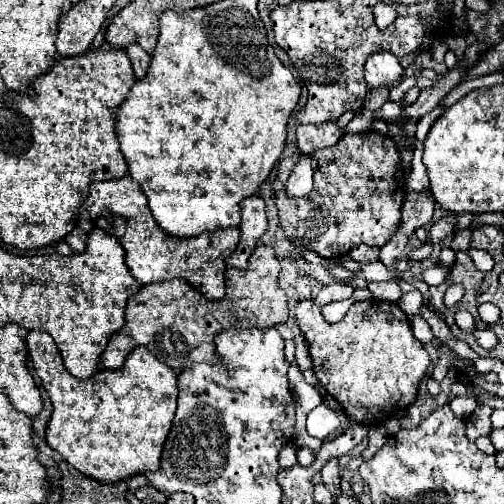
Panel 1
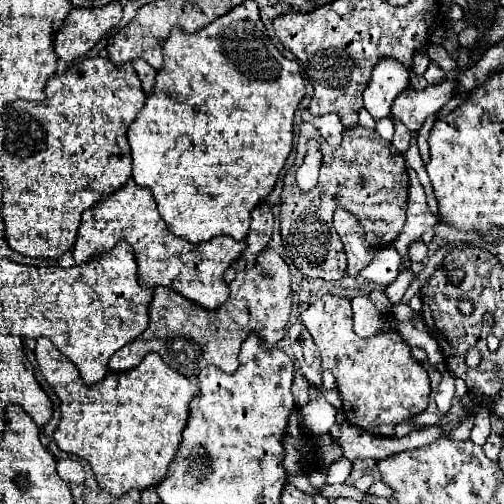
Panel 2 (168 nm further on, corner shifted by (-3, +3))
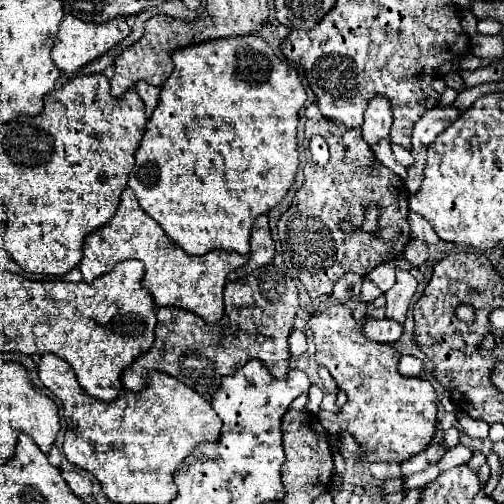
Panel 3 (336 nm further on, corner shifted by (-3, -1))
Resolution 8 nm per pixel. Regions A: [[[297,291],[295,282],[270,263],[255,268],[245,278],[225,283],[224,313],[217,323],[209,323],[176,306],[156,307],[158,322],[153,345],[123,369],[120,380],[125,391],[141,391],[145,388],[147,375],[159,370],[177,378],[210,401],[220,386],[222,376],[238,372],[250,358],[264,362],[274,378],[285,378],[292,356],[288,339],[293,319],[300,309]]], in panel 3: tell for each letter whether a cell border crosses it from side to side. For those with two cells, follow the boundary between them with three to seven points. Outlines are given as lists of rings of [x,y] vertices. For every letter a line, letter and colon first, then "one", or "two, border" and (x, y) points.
A: one

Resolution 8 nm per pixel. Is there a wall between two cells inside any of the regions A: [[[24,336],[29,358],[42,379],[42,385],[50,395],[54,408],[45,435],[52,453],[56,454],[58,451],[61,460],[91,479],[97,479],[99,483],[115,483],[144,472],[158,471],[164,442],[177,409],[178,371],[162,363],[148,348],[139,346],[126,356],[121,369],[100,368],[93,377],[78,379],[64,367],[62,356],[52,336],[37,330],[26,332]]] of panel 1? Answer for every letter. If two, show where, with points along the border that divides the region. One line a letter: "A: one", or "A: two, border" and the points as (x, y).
A: one

